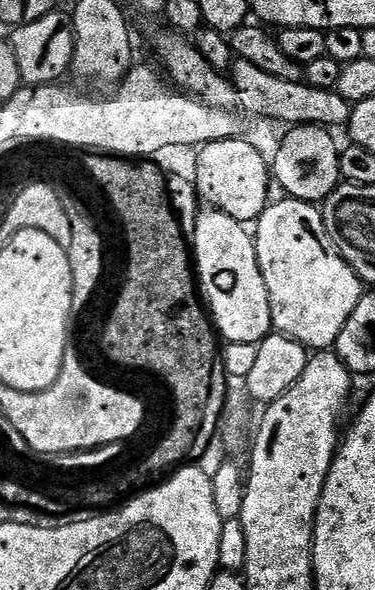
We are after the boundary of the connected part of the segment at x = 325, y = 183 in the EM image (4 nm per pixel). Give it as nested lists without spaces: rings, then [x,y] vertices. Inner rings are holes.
[[[316,124],[293,126],[281,140],[277,157],[271,160],[271,176],[283,186],[286,197],[294,200],[323,202],[335,191],[341,180],[339,144],[333,141],[334,133]]]

